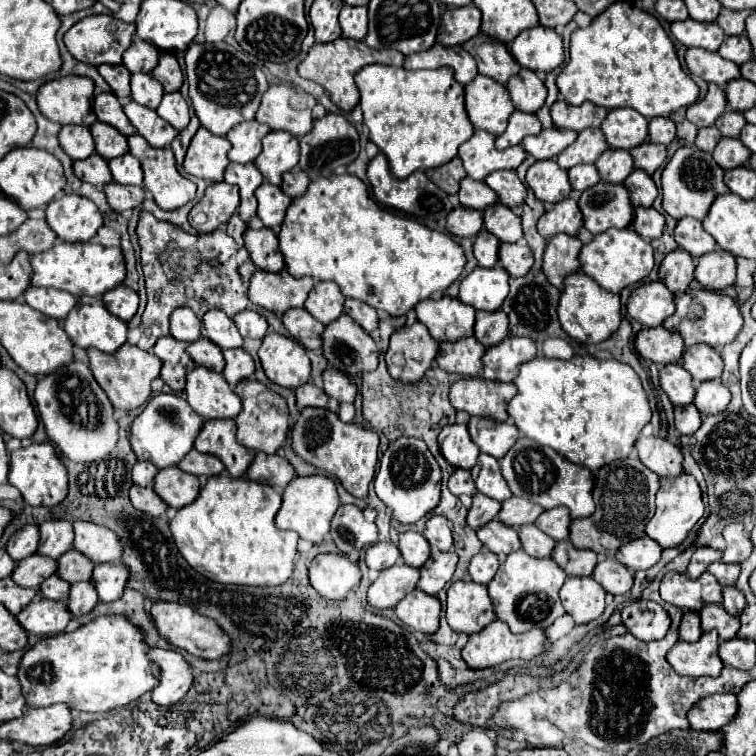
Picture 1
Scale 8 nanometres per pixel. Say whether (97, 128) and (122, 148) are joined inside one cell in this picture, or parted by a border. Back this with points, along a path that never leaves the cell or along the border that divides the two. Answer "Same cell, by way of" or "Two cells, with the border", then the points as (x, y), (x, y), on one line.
Same cell, by way of (102, 147)

